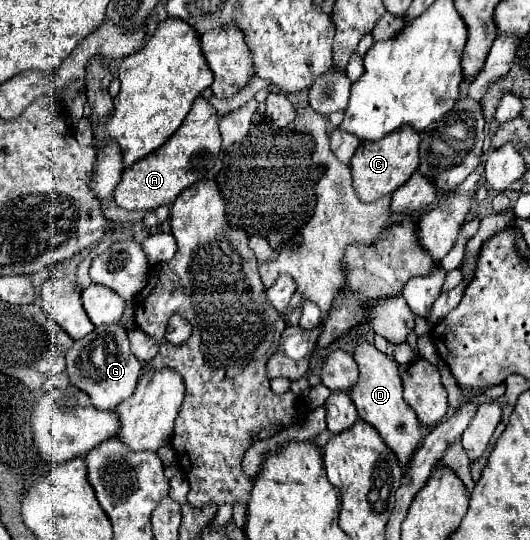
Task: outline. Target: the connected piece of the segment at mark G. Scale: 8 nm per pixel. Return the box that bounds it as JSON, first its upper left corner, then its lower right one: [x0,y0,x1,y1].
[66,324,142,412]

